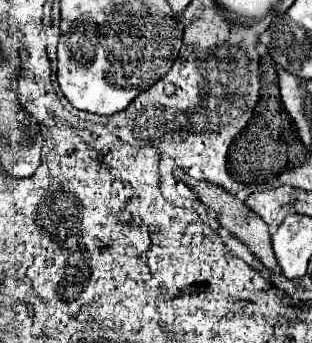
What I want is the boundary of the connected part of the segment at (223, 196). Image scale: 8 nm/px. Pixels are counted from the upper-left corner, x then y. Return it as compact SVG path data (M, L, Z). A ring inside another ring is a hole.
M181 180L185 184L189 184L193 188L193 192L197 194L197 198L217 214L217 220L221 222L223 228L227 228L233 236L237 236L243 244L249 246L249 250L265 264L265 268L277 268L277 260L271 248L271 234L269 234L269 226L261 220L261 216L255 216L255 212L251 212L245 202L239 202L237 196L233 196L231 192L227 192L225 188L219 188L207 180Z

